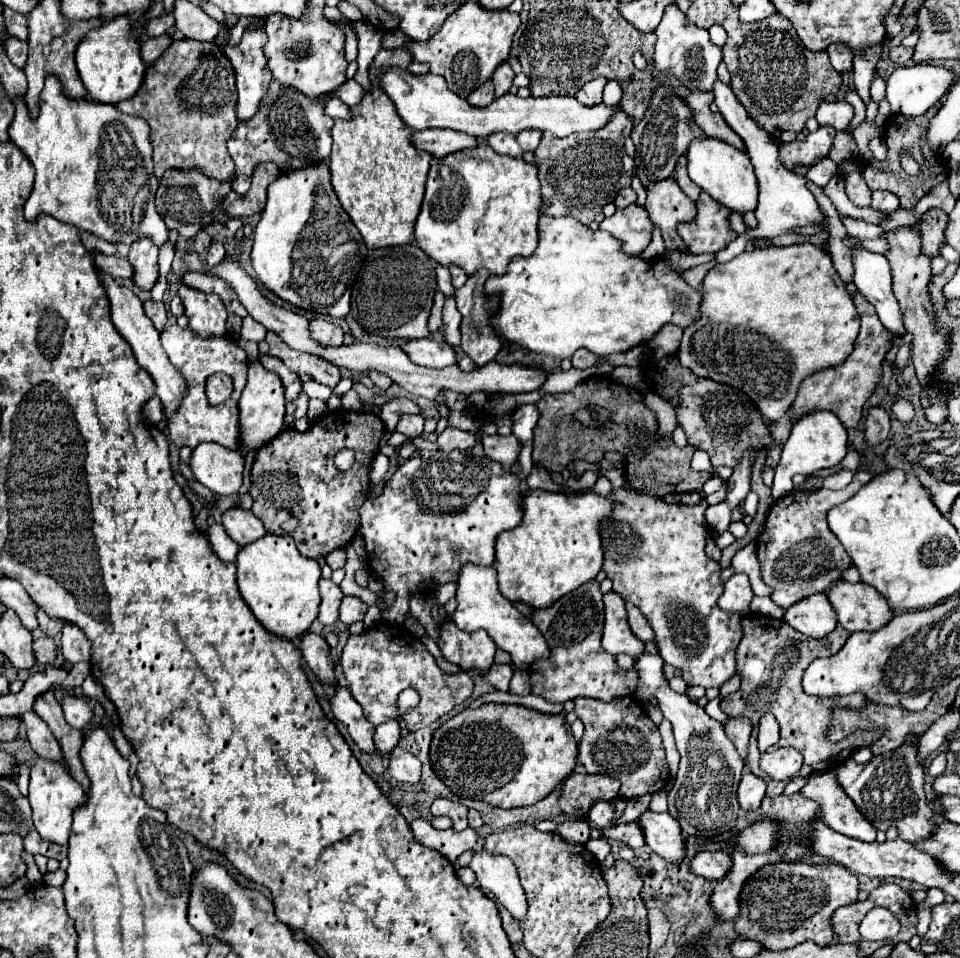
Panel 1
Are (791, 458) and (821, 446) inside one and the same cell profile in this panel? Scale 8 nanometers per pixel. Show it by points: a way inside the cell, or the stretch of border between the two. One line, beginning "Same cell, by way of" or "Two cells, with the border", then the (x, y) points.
Same cell, by way of (805, 451)

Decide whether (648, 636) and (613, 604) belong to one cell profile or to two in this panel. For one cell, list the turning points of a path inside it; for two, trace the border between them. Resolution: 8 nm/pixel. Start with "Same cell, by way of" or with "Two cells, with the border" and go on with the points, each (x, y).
Two cells, with the border (625, 603), (625, 607), (627, 610), (627, 621), (630, 625), (630, 630), (632, 630), (632, 632), (645, 645)

